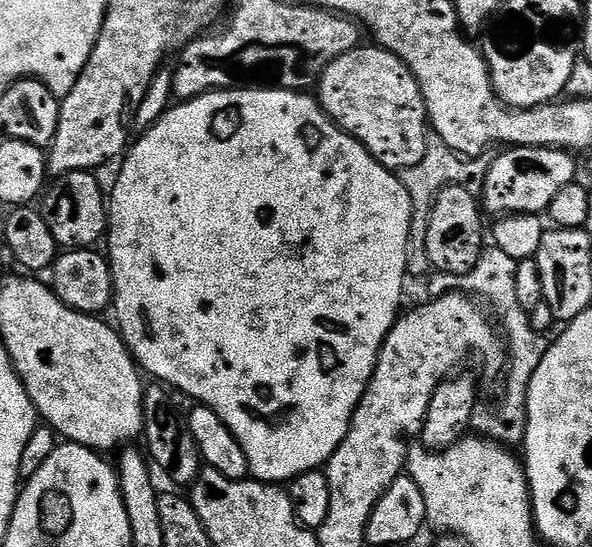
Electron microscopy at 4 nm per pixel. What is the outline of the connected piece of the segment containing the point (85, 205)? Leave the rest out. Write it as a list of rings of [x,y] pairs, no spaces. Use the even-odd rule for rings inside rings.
[[[71,171],[53,178],[43,192],[38,210],[46,221],[54,241],[60,249],[92,249],[105,238],[108,230],[108,203],[106,191],[100,188],[97,176],[90,171]]]

